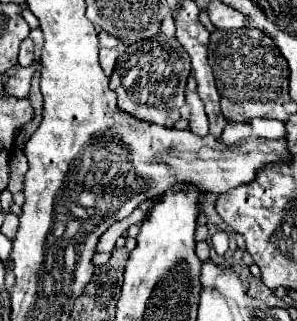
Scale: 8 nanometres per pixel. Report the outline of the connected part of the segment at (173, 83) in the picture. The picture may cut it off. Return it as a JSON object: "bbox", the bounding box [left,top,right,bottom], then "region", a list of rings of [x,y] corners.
{"bbox":[111,35,191,127],"region":[[[157,35],[129,45],[119,57],[111,75],[111,89],[117,93],[117,105],[133,117],[173,127],[179,119],[179,109],[185,103],[185,85],[191,69],[189,55],[171,37]]]}

